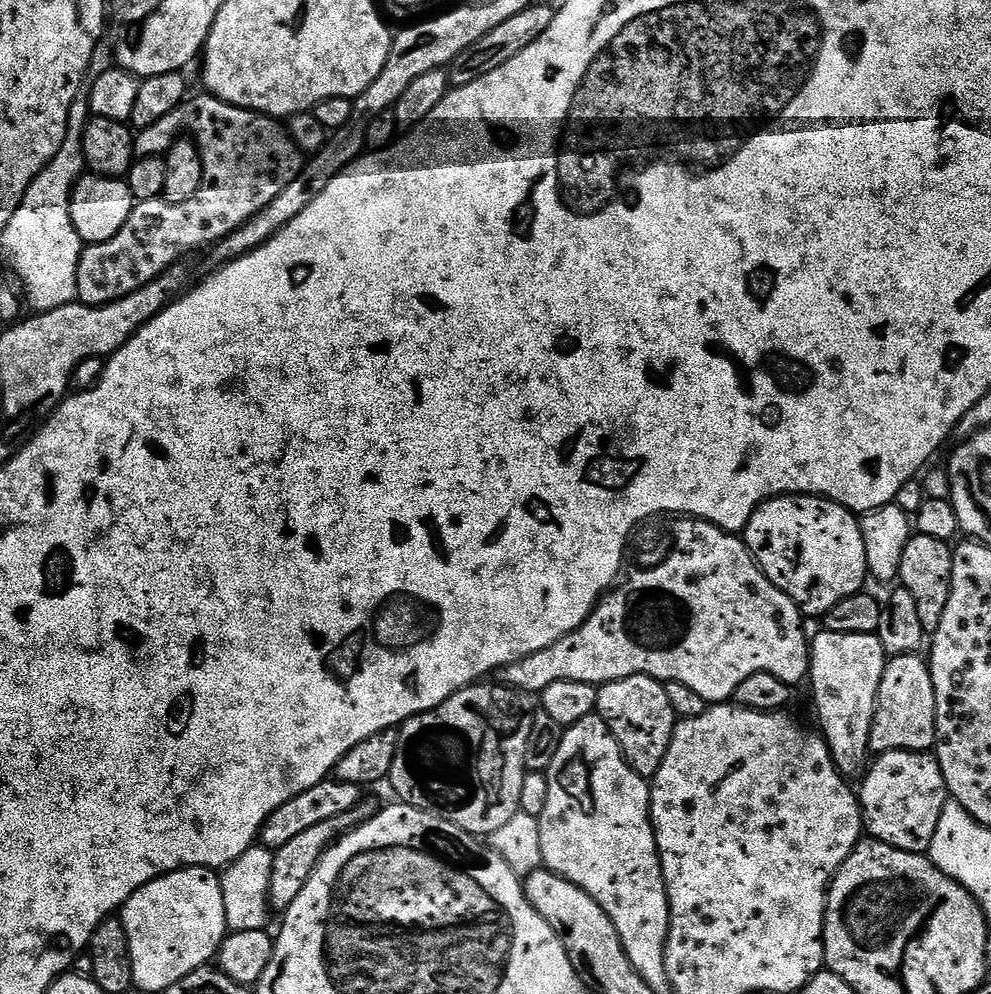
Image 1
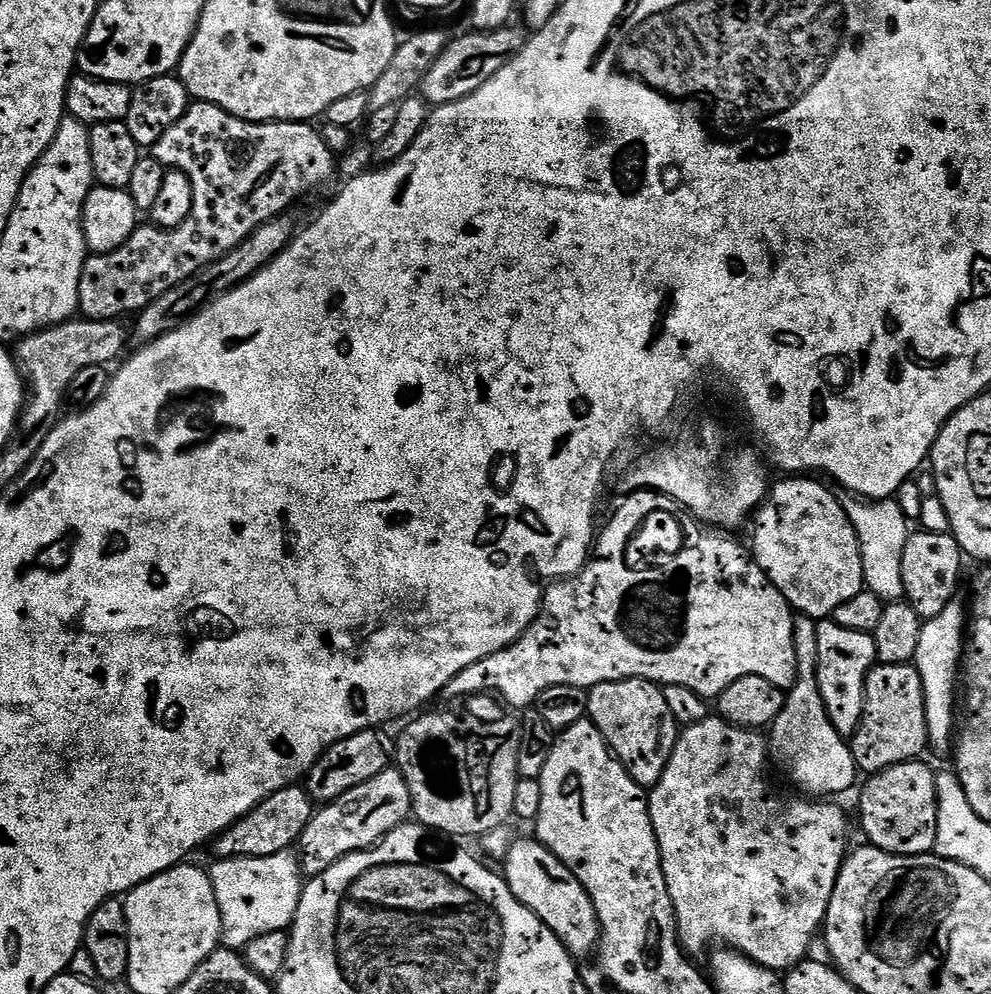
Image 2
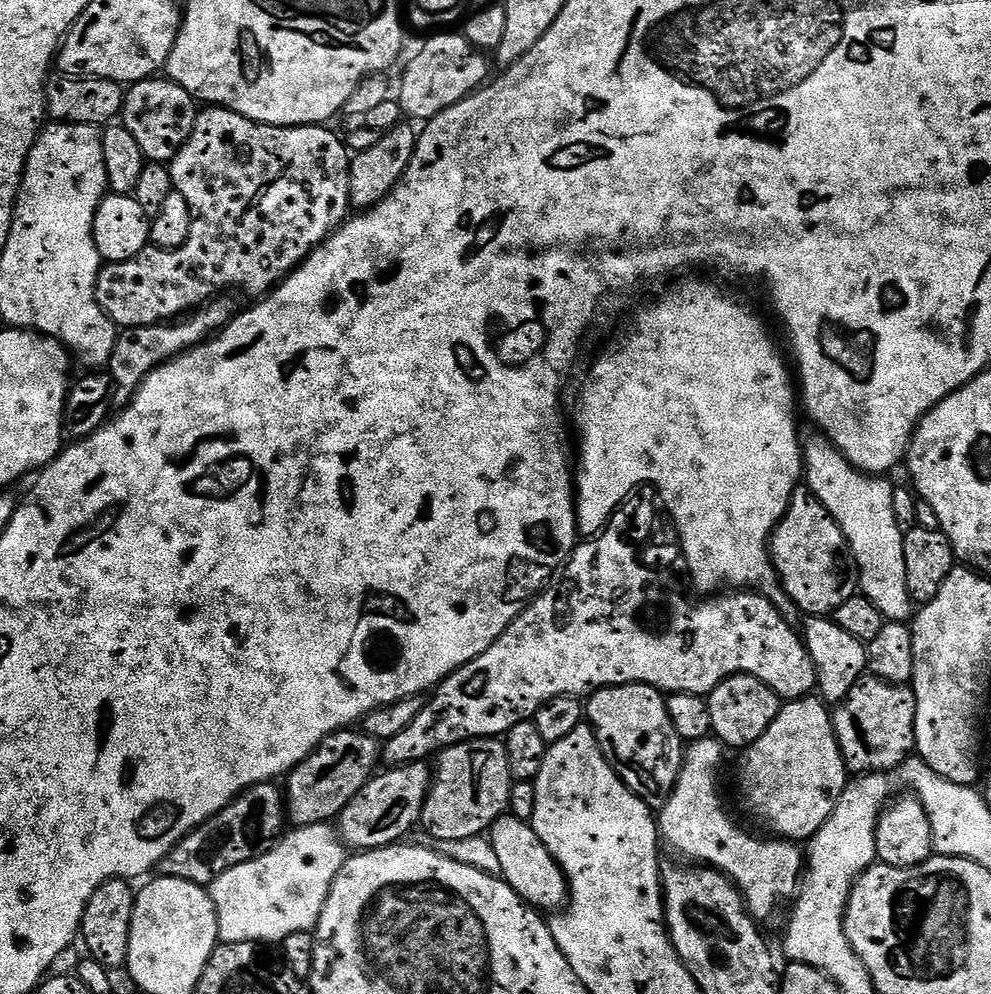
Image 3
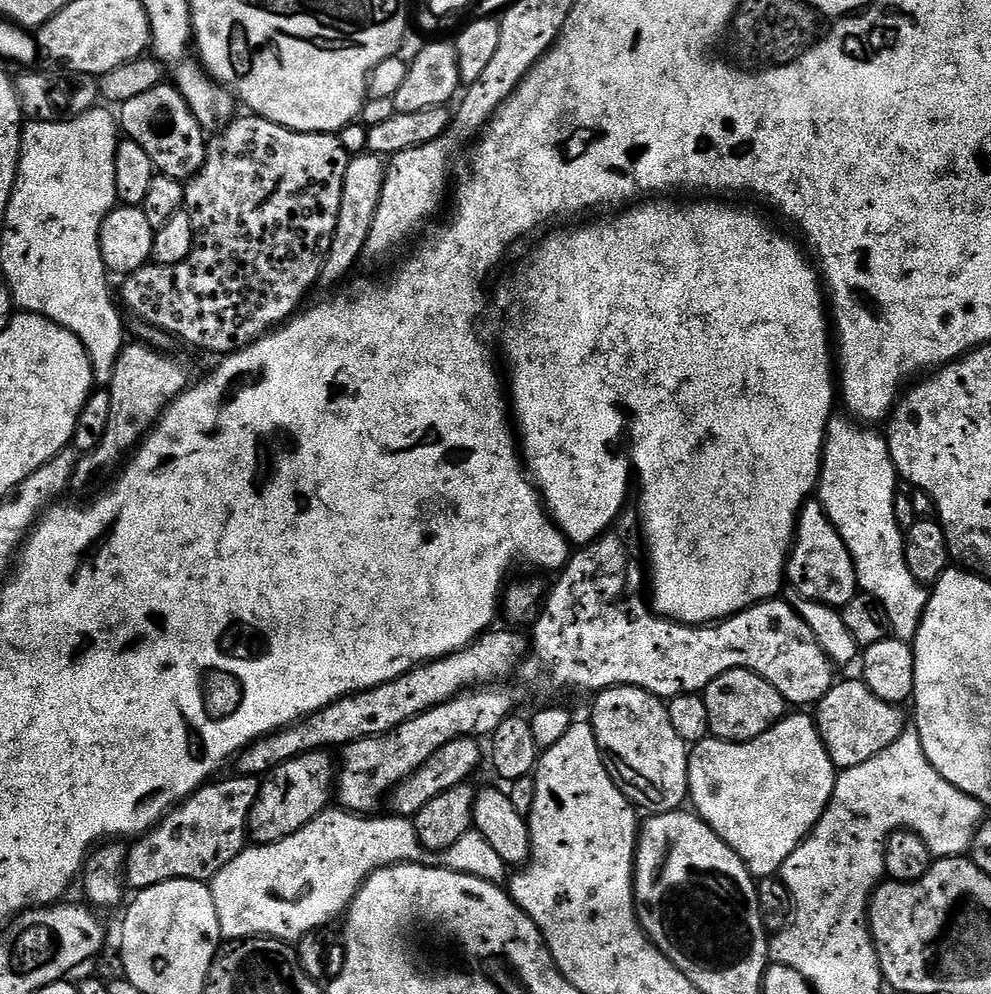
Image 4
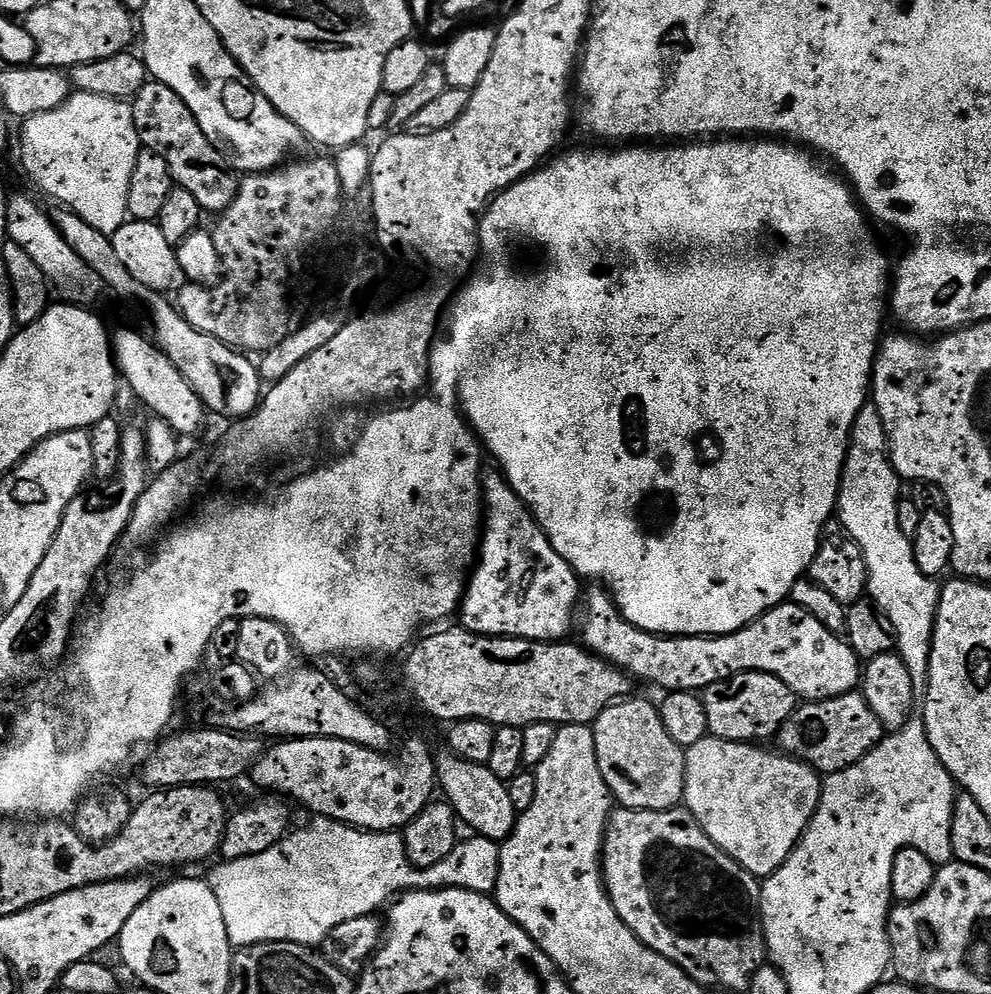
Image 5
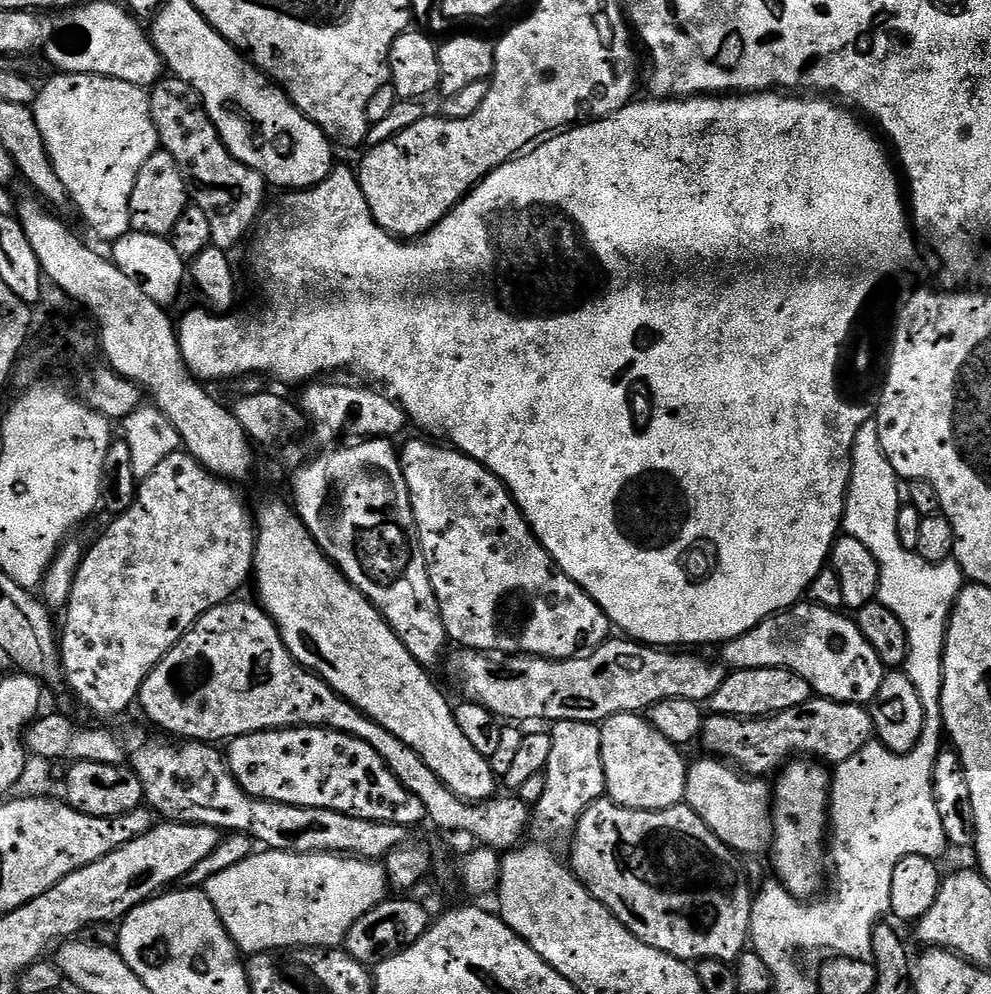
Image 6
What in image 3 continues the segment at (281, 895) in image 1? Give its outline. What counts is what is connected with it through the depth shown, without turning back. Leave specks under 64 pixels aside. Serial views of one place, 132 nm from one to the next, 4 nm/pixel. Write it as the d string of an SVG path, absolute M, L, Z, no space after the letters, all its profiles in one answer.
M417 762L392 766L384 771L388 772L373 775L340 811L338 835L349 849L387 848L389 844L403 841L407 837L404 835L421 823L424 803L432 788L433 769L427 763Z

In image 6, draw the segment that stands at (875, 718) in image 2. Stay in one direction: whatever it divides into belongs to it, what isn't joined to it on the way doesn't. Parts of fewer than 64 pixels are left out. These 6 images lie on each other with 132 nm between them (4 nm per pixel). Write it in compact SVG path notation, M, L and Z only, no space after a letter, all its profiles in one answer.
M813 698L802 706L773 716L741 720L738 716L709 715L700 731L699 743L709 757L735 766L749 778L768 778L793 758L811 758L828 766L854 758L873 739L872 713L862 704Z

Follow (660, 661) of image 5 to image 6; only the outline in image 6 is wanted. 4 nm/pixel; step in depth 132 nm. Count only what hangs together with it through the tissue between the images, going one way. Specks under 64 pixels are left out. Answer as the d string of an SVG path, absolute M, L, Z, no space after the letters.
M801 602L787 612L778 612L769 616L758 626L754 626L746 634L736 640L727 641L723 645L723 663L732 670L758 670L759 668L785 668L810 682L813 693L825 700L837 700L843 704L871 705L878 694L878 686L882 686L886 675L883 662L874 654L874 646L862 638L862 630L858 630L855 619L848 620L839 611L822 608L819 604Z

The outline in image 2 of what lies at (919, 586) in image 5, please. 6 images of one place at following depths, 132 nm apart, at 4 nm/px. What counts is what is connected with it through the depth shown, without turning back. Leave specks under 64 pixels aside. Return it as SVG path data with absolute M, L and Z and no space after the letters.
M844 494L840 496L840 504L846 510L858 534L867 591L874 593L879 600L885 602L903 601L902 550L906 550L906 542L910 535L910 522L892 498L865 502L855 495Z

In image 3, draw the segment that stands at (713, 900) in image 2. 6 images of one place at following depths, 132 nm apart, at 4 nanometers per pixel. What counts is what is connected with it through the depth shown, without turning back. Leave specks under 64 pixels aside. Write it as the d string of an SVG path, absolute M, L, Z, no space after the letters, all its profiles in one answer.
M715 738L694 740L687 745L684 754L684 765L678 774L678 782L674 786L672 796L664 808L658 812L658 827L663 843L668 844L676 852L685 856L685 861L696 866L711 866L719 872L725 872L732 877L740 895L744 897L744 907L747 908L753 920L763 922L768 920L784 903L791 901L797 895L806 871L806 856L799 843L783 838L768 838L751 836L744 828L739 828L732 821L724 800L720 797L720 767L724 764L725 745Z

